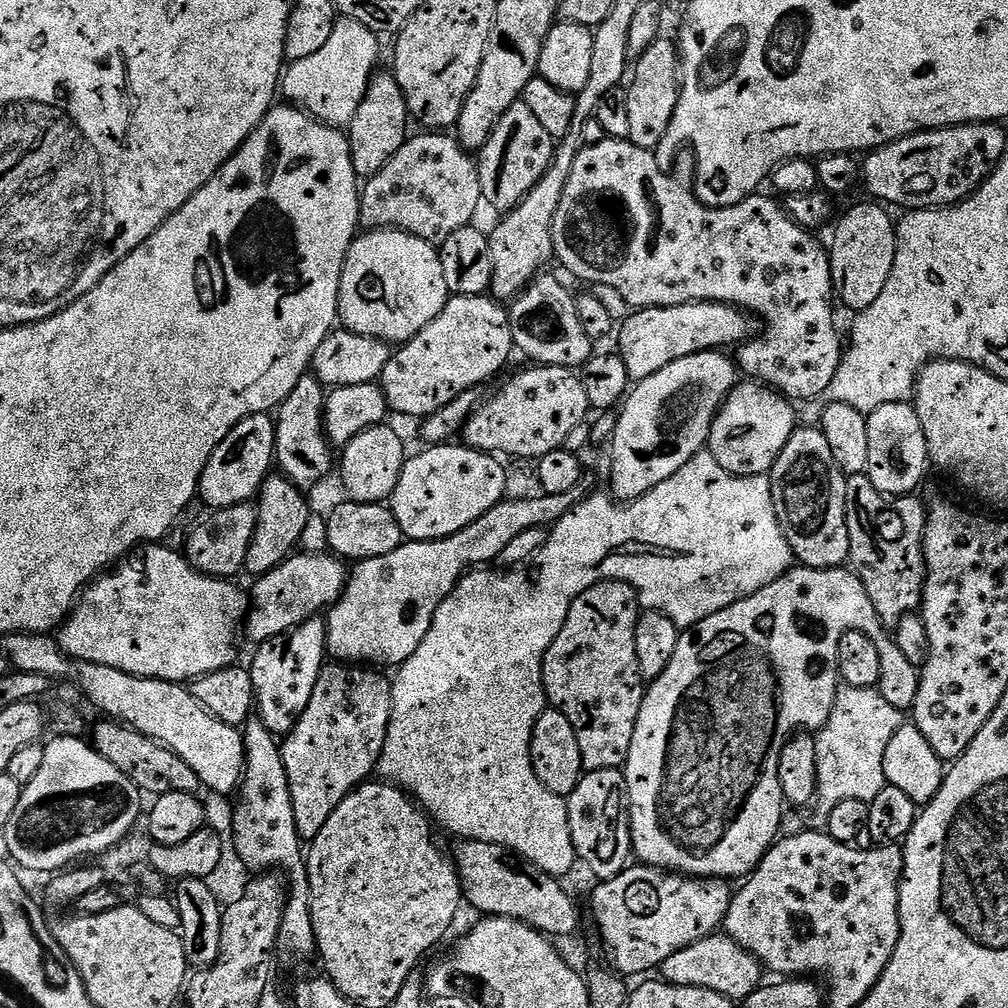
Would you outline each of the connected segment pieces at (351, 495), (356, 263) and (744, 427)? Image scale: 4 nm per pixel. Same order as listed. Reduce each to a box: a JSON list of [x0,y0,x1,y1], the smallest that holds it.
[[338,426,406,504],[338,228,450,346],[707,382,798,476]]

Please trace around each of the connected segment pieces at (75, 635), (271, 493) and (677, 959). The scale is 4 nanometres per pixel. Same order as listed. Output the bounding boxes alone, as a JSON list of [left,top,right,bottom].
[[58,542,250,685],[244,474,312,578],[658,934,766,1002]]

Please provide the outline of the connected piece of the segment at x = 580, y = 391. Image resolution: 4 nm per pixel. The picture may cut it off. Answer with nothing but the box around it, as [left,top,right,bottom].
[462,366,590,462]

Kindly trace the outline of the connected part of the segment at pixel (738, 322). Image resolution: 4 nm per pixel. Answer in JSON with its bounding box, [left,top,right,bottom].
[618,302,754,382]

